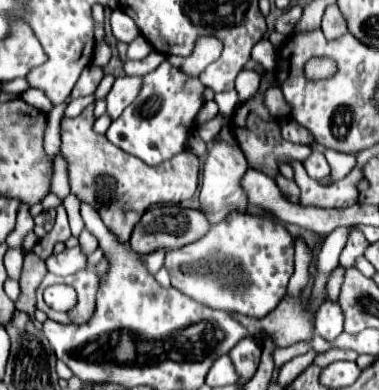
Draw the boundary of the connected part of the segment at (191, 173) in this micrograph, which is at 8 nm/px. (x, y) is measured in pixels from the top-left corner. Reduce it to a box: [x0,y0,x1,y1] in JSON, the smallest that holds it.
[60,104,198,244]

